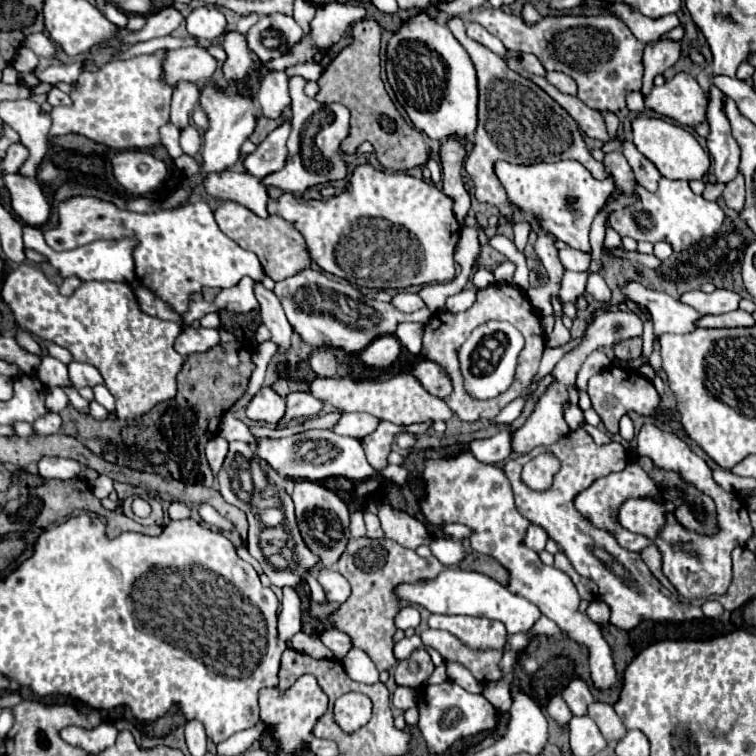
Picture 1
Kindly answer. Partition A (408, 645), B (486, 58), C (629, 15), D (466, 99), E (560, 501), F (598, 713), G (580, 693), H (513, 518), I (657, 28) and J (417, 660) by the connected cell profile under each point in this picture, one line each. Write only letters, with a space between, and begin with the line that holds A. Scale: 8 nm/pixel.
A
B
C I
D
E
F
G
H
J

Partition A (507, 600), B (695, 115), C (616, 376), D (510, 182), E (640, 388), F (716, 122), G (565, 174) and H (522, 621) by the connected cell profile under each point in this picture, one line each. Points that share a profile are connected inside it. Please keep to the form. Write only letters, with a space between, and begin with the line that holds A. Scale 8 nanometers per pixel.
A H
B
C E
D G
F

